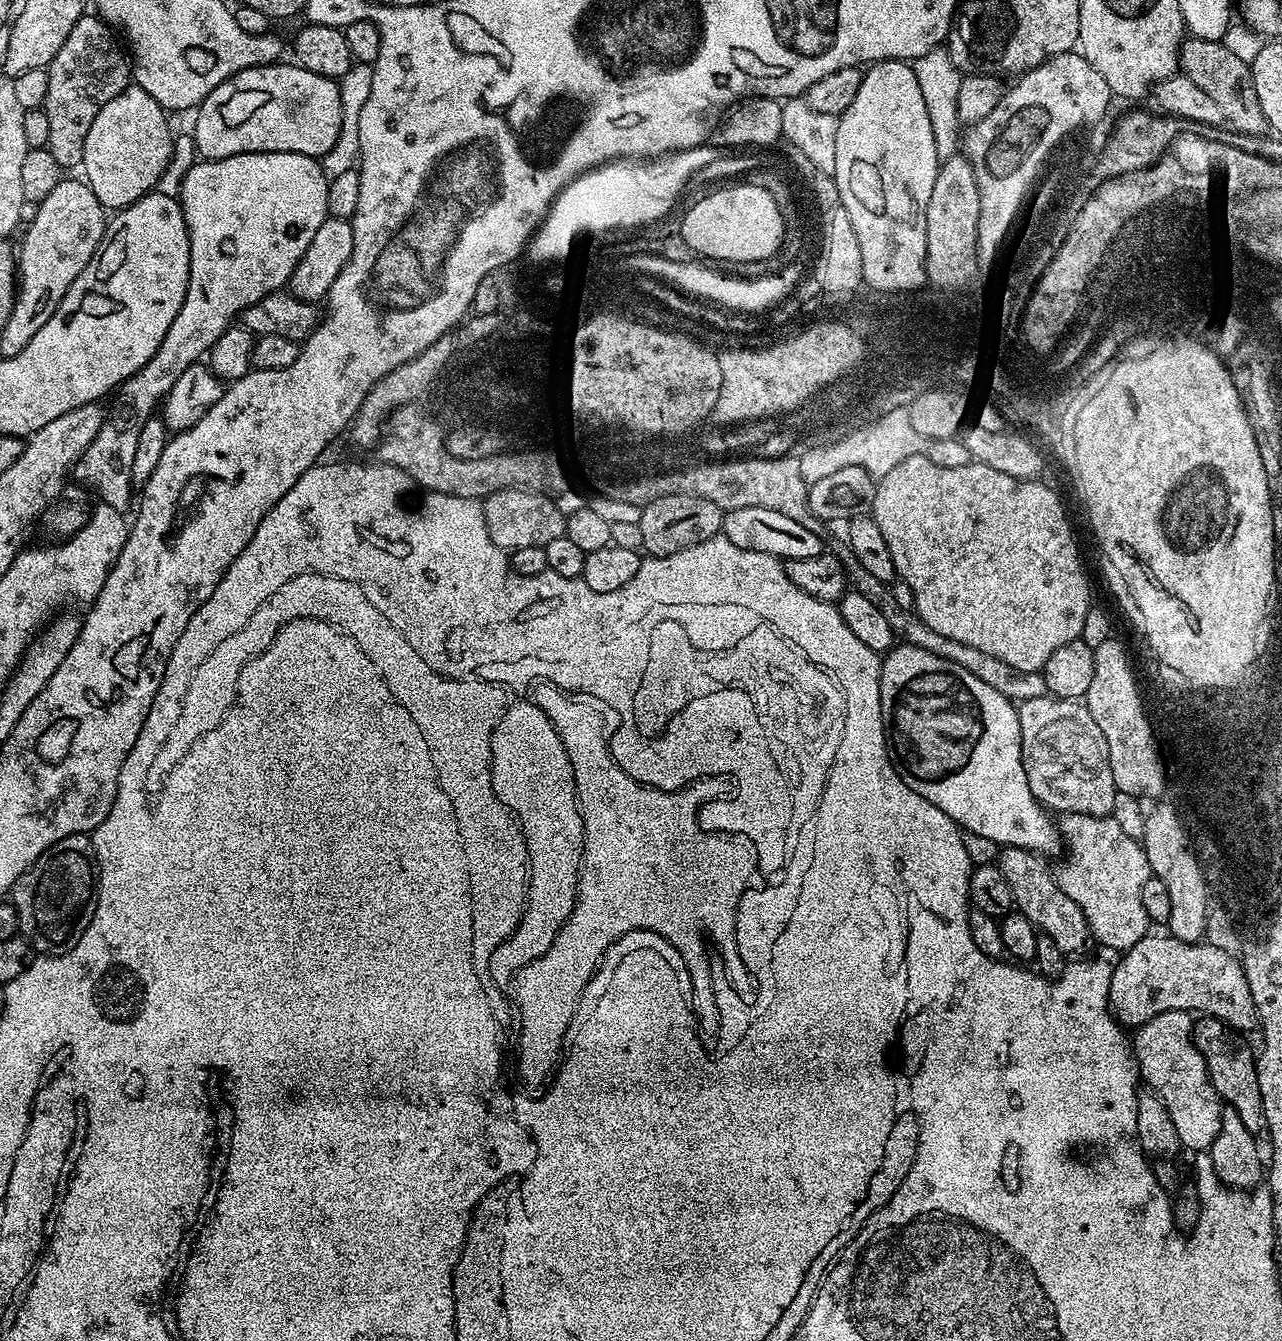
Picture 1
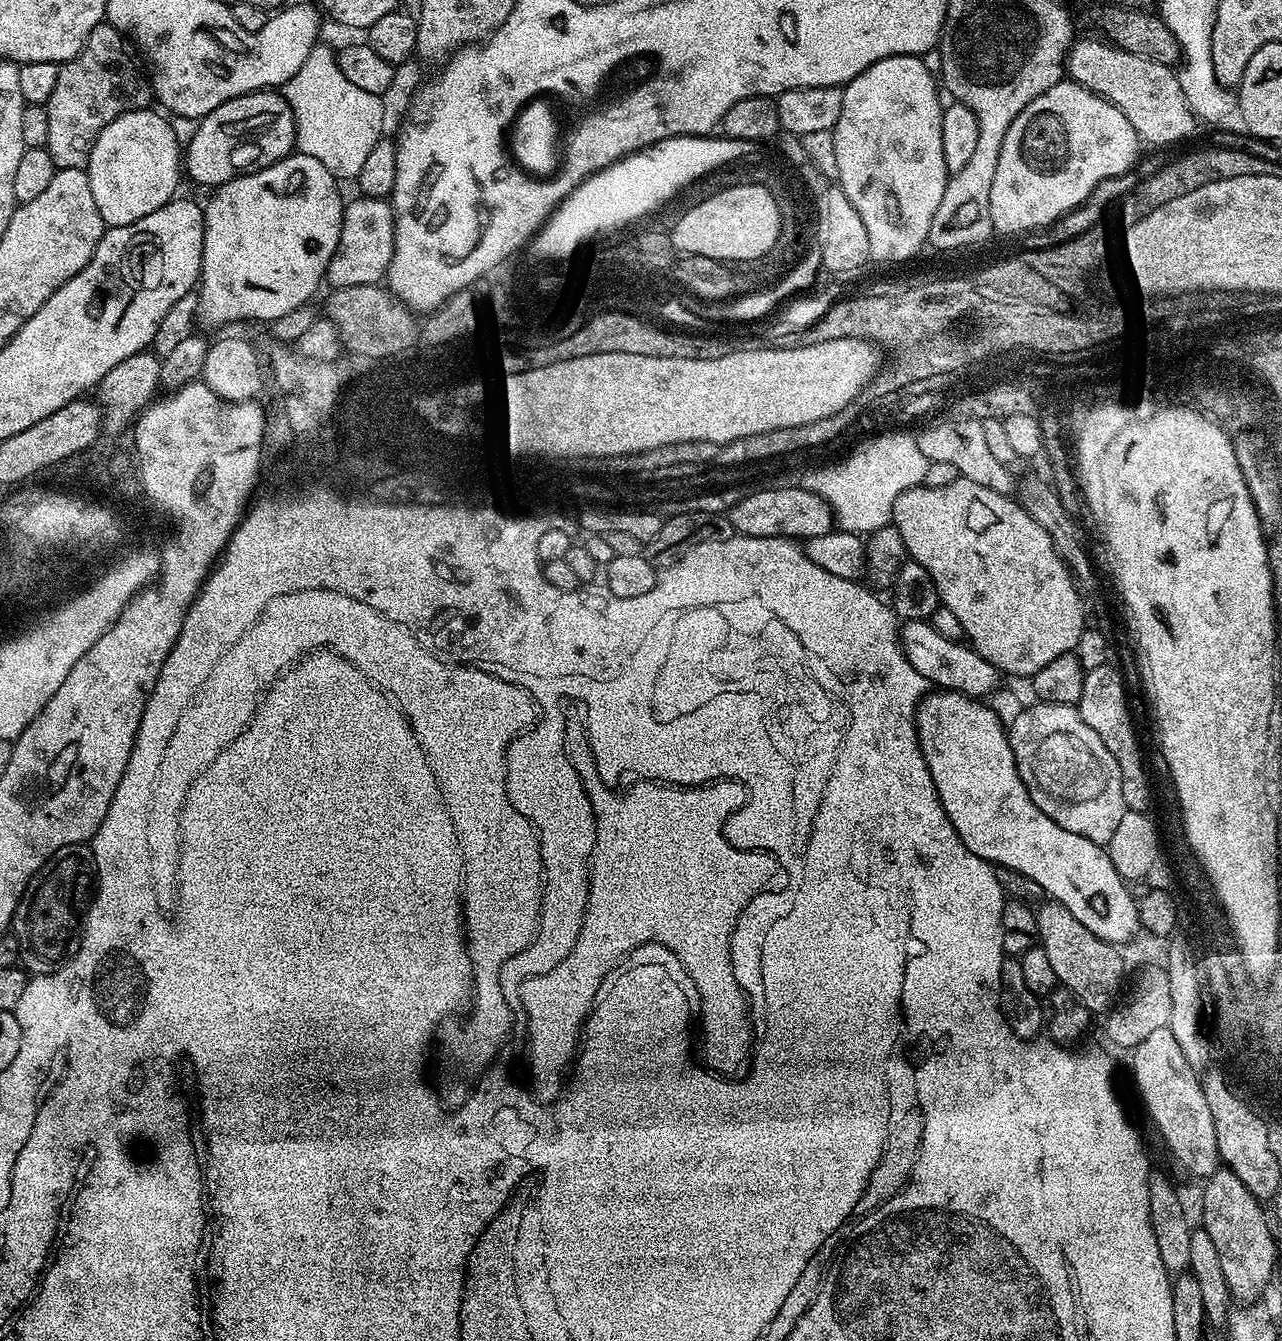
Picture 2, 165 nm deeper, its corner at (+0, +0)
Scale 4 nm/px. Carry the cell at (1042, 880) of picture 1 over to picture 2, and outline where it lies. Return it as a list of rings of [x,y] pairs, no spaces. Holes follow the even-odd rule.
[[[1053,900],[1045,902],[1039,905],[1041,908],[1036,912],[1037,937],[1040,947],[1046,950],[1057,981],[1069,989],[1089,1013],[1107,1011],[1117,999],[1115,996],[1126,972],[1116,945],[1108,944],[1091,934],[1061,903]]]

